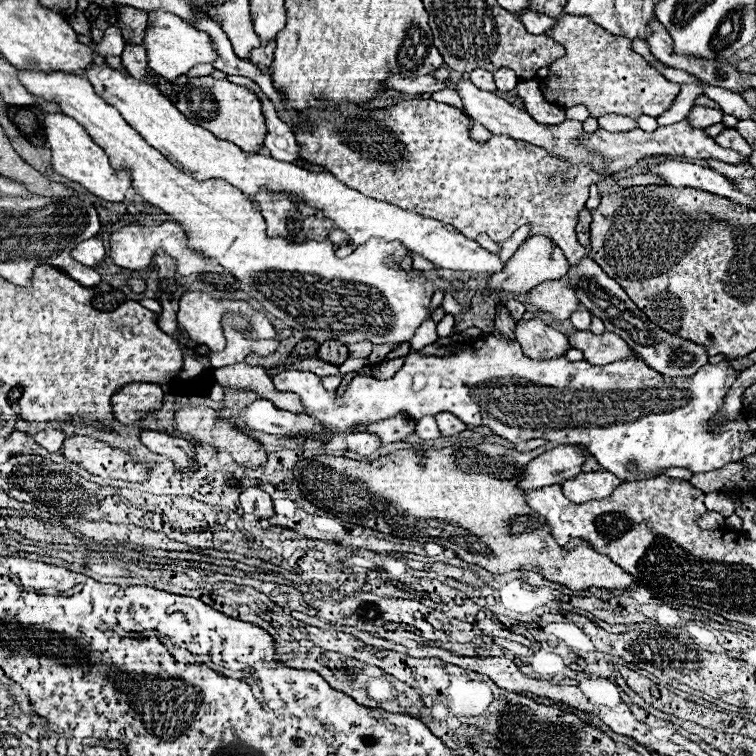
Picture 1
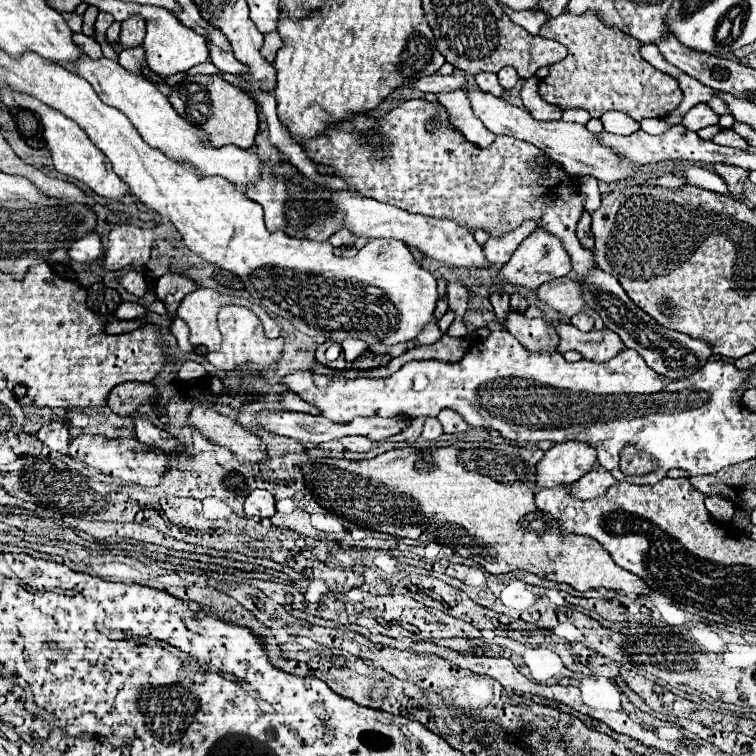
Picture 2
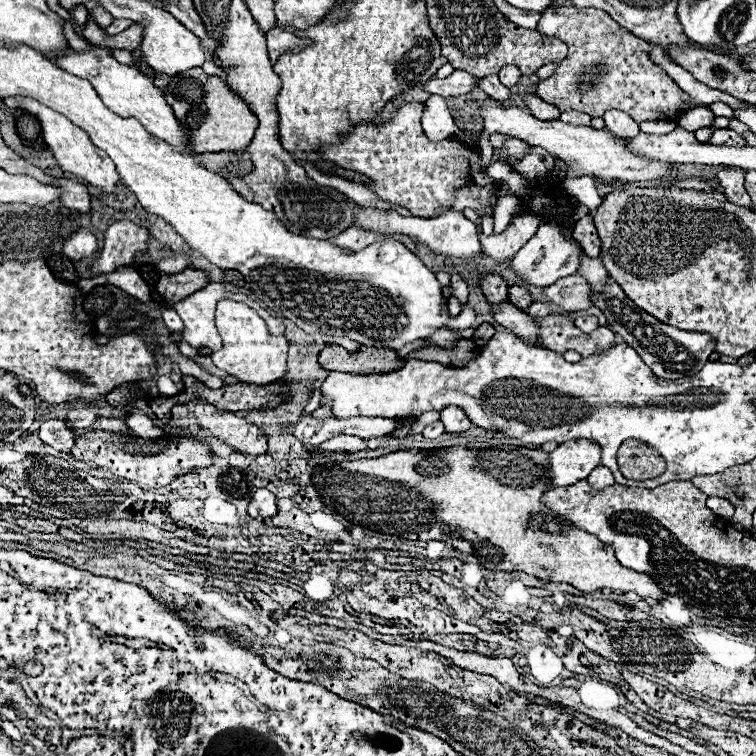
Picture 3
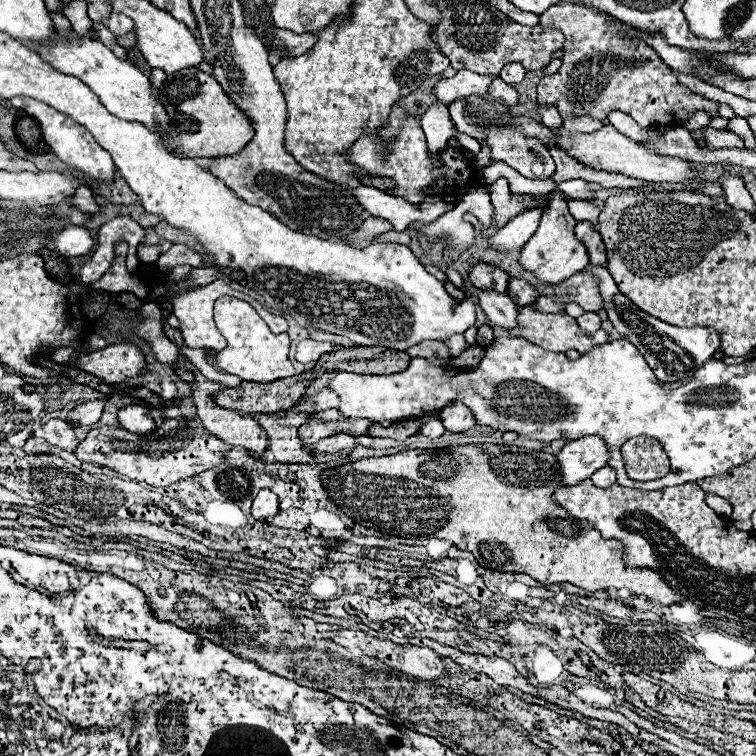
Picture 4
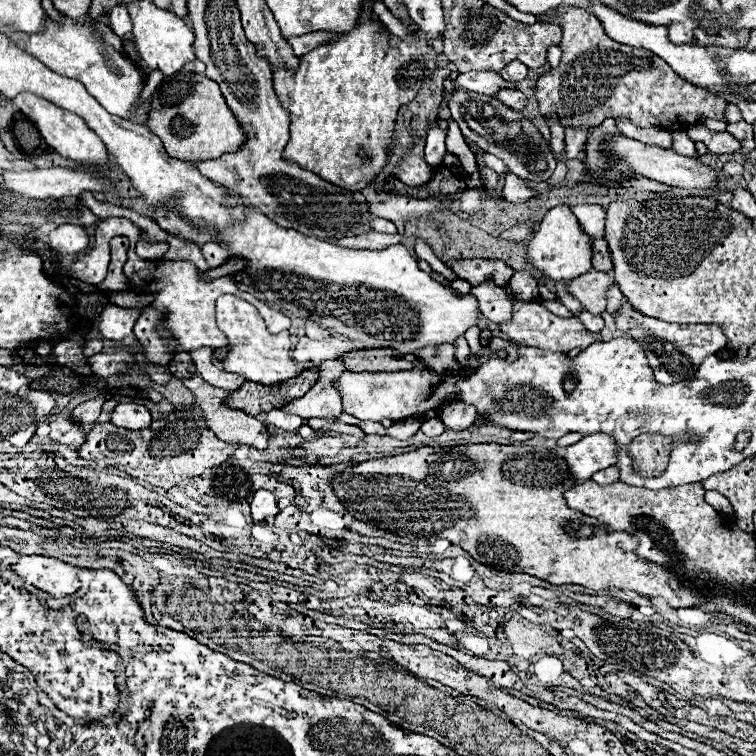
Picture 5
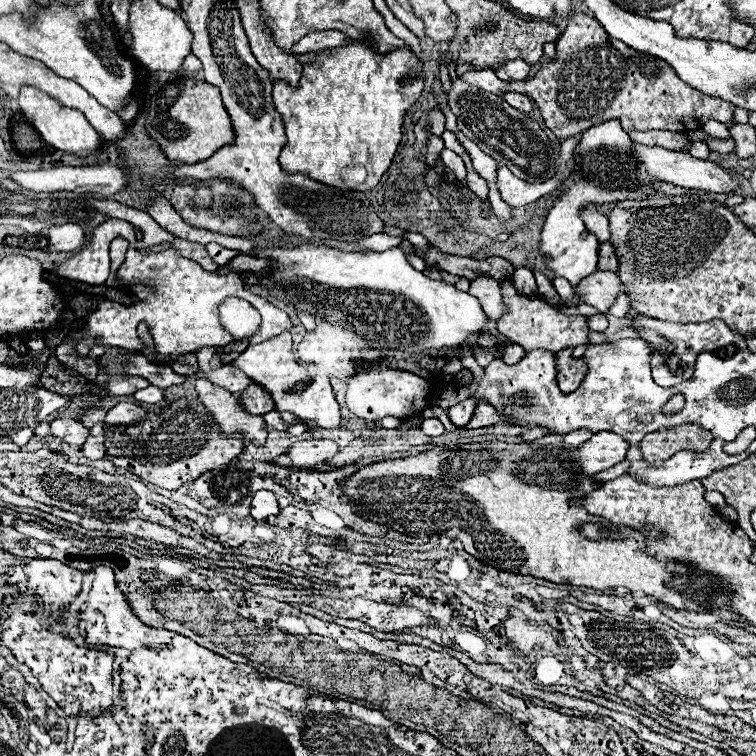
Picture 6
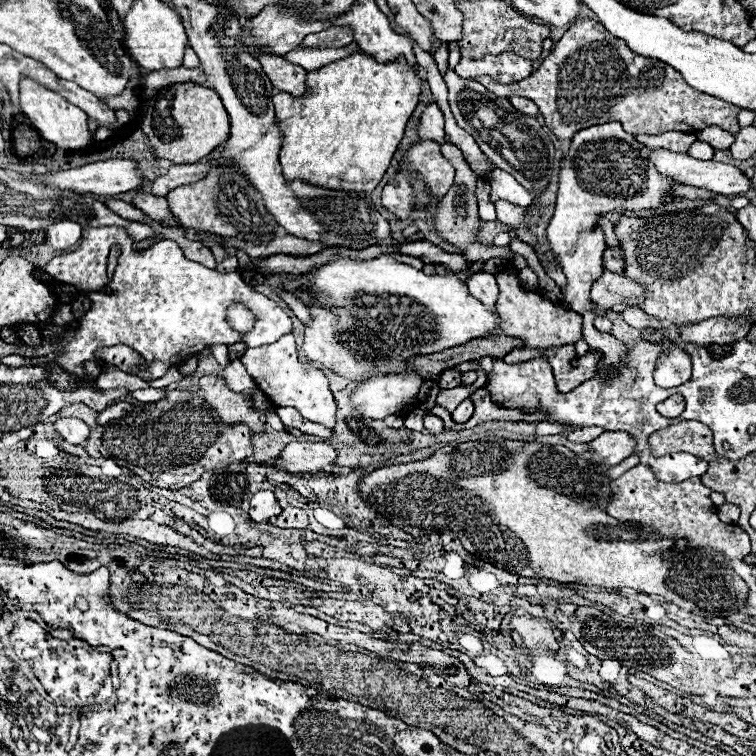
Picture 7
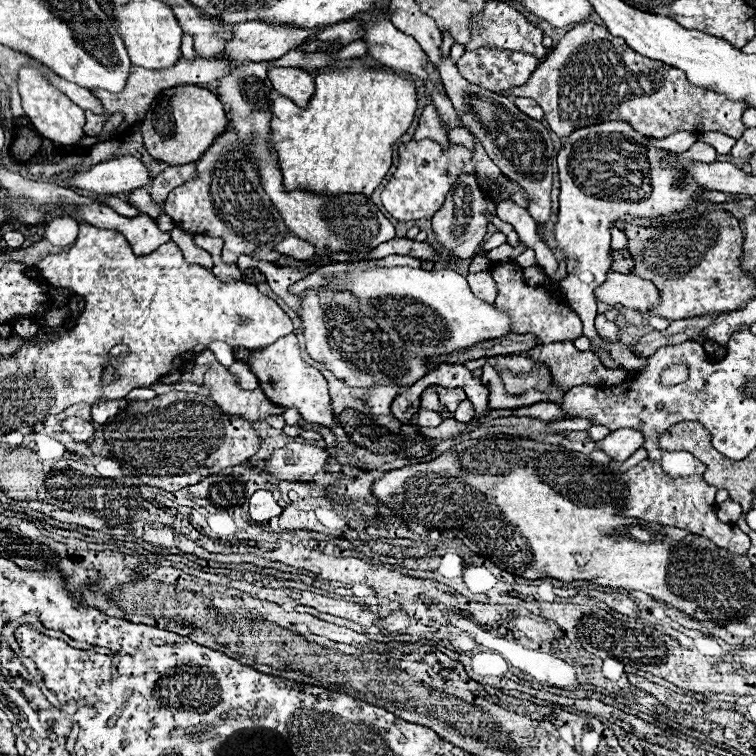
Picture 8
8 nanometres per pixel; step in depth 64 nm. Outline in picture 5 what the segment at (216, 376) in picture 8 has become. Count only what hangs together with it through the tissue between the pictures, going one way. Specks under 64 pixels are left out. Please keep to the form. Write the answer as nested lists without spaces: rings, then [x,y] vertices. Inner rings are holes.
[[[194,376],[190,380],[190,390],[194,392],[196,396],[196,402],[204,414],[204,420],[206,420],[206,426],[224,442],[228,444],[248,444],[256,450],[264,450],[268,446],[268,430],[264,426],[264,422],[260,422],[258,418],[250,416],[250,414],[244,414],[242,410],[234,410],[234,408],[228,408],[224,406],[224,398],[230,394],[228,390],[222,390],[222,388],[216,388],[208,382],[204,382],[200,376]]]

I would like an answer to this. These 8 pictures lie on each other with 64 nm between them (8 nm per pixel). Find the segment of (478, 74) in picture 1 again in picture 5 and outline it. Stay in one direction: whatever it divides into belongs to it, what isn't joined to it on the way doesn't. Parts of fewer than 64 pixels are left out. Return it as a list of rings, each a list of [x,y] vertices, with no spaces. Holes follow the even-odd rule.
[[[500,88],[496,94],[496,100],[500,100],[502,104],[508,104],[510,108],[522,110],[526,106],[526,96],[520,90],[510,90],[510,88]]]

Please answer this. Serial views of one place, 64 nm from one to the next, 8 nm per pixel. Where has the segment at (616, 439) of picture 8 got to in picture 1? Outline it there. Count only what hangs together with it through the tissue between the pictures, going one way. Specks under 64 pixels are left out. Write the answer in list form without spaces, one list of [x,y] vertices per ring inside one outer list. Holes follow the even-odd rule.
[[[562,444],[530,460],[522,468],[522,476],[516,486],[520,490],[536,490],[548,484],[560,484],[560,480],[568,480],[580,474],[582,462],[584,462],[584,452],[578,446]]]

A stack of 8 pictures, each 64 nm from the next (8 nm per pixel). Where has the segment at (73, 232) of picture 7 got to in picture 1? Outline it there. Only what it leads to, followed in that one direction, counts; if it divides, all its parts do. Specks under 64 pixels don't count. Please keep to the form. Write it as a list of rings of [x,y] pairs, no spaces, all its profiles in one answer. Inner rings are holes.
[[[100,238],[84,240],[84,244],[78,244],[72,250],[72,258],[78,260],[80,264],[84,264],[84,266],[100,266],[100,264],[104,264],[106,248],[104,248]]]

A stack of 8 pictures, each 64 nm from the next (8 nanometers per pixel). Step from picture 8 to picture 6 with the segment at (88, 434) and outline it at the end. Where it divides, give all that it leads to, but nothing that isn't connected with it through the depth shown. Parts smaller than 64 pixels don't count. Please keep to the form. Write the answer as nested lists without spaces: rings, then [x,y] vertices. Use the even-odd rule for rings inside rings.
[[[56,418],[50,424],[50,430],[52,430],[52,436],[60,438],[62,442],[66,442],[70,446],[82,446],[90,432],[88,428],[82,426],[82,422],[74,420],[74,418]]]

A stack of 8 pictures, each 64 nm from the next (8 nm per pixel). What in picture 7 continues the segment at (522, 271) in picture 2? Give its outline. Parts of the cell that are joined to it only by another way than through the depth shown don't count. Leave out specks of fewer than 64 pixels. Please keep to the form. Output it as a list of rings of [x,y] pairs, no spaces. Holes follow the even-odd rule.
[[[606,122],[606,124],[598,124],[592,128],[584,128],[580,130],[574,138],[572,144],[568,148],[568,152],[562,158],[562,170],[560,170],[560,190],[558,190],[558,200],[556,200],[556,208],[552,214],[552,220],[546,228],[546,238],[548,238],[548,246],[550,252],[554,256],[556,266],[562,268],[562,272],[568,278],[566,284],[566,292],[564,292],[564,302],[570,310],[576,310],[578,314],[584,316],[584,340],[590,344],[592,350],[600,350],[604,352],[604,358],[608,362],[620,362],[626,356],[626,348],[622,346],[620,340],[616,340],[614,336],[606,334],[606,332],[598,332],[594,328],[594,314],[590,312],[592,302],[588,296],[588,288],[592,286],[592,280],[596,280],[596,276],[600,276],[600,272],[604,272],[602,268],[602,252],[606,250],[606,242],[604,242],[604,234],[596,228],[596,220],[604,214],[604,212],[624,212],[624,210],[650,210],[650,208],[658,208],[664,202],[672,200],[670,188],[676,184],[674,180],[668,180],[666,176],[660,176],[652,164],[648,164],[648,160],[644,160],[644,156],[648,154],[648,148],[638,144],[636,138],[628,132],[622,130],[620,122]]]

